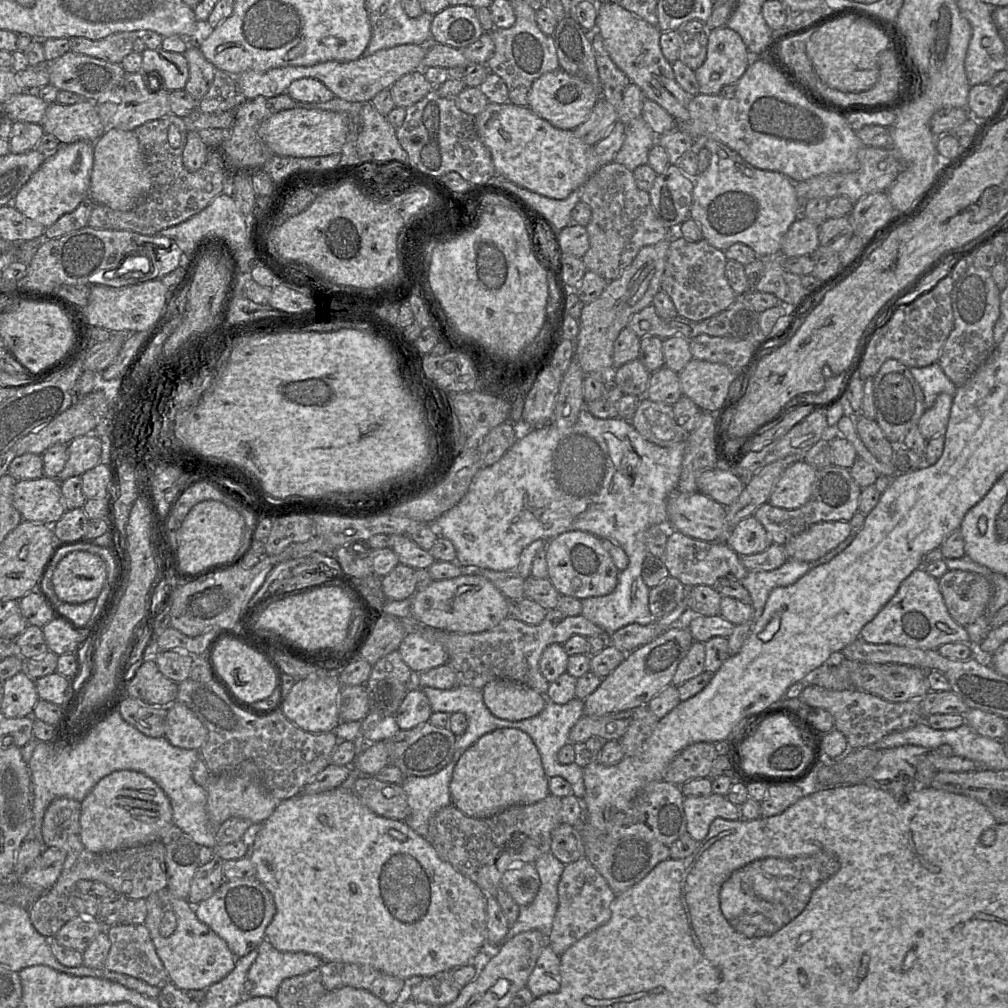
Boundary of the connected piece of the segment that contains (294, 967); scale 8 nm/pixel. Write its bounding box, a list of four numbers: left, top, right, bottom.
[243,938,323,1000]

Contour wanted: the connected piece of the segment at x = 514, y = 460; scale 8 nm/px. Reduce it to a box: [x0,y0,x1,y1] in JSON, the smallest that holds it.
[434,408,686,634]

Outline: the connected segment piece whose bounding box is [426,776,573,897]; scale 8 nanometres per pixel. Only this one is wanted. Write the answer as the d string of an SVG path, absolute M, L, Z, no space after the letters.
M560 776L550 778L548 785L550 795L545 799L530 805L512 806L487 818L469 817L453 804L443 807L429 818L426 840L442 860L471 879L488 896L495 897L501 887L502 875L509 867L517 863L534 864L543 854L551 852L551 834L563 823L560 816L561 799L572 795L573 792L570 783Z

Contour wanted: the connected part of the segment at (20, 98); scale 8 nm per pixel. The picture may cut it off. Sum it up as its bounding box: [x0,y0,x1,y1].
[2,91,46,124]

